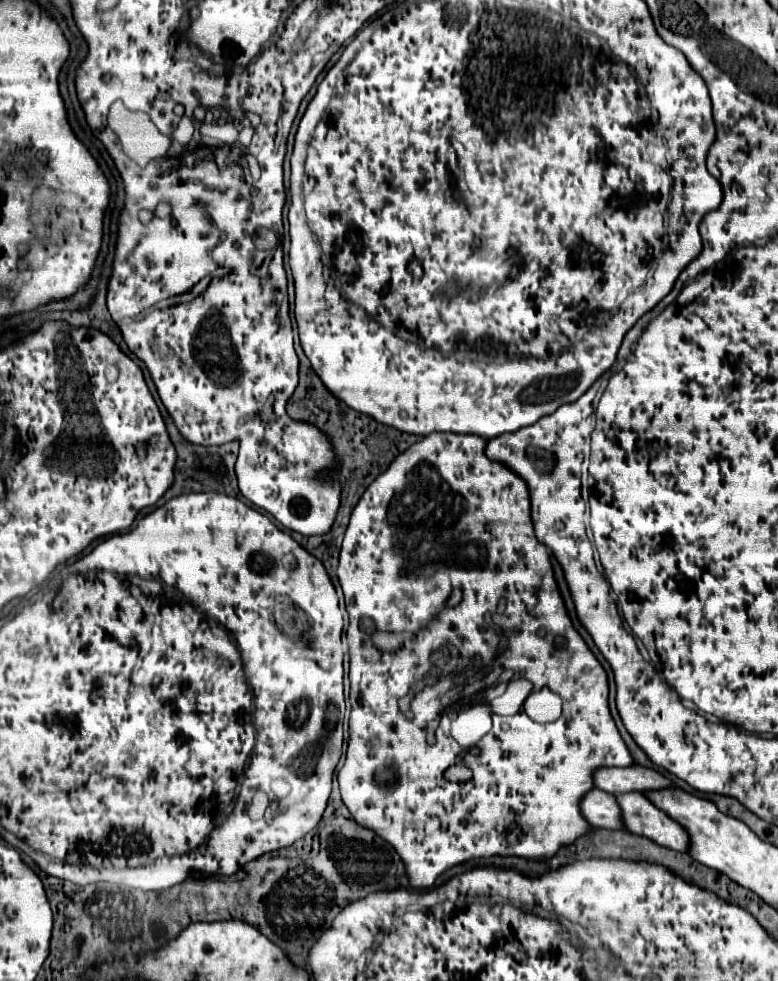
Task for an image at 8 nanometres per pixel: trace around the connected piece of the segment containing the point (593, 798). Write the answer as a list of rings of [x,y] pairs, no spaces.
[[[591,789],[583,797],[581,811],[583,811],[583,817],[597,829],[625,831],[625,823],[621,819],[621,809],[617,799],[601,789]]]

